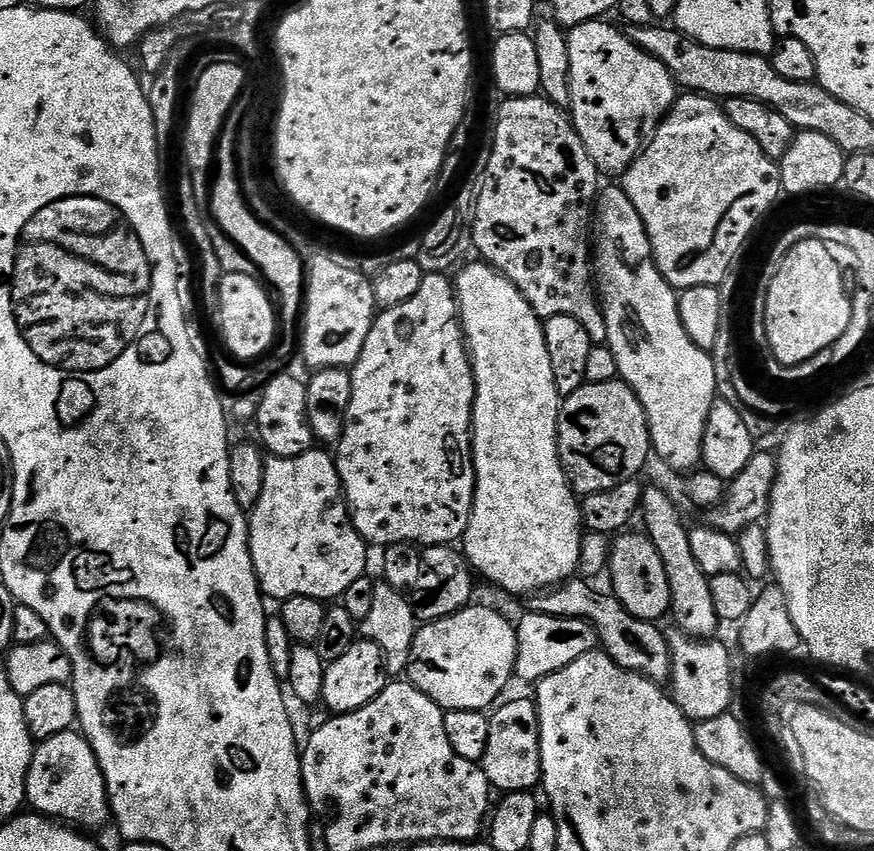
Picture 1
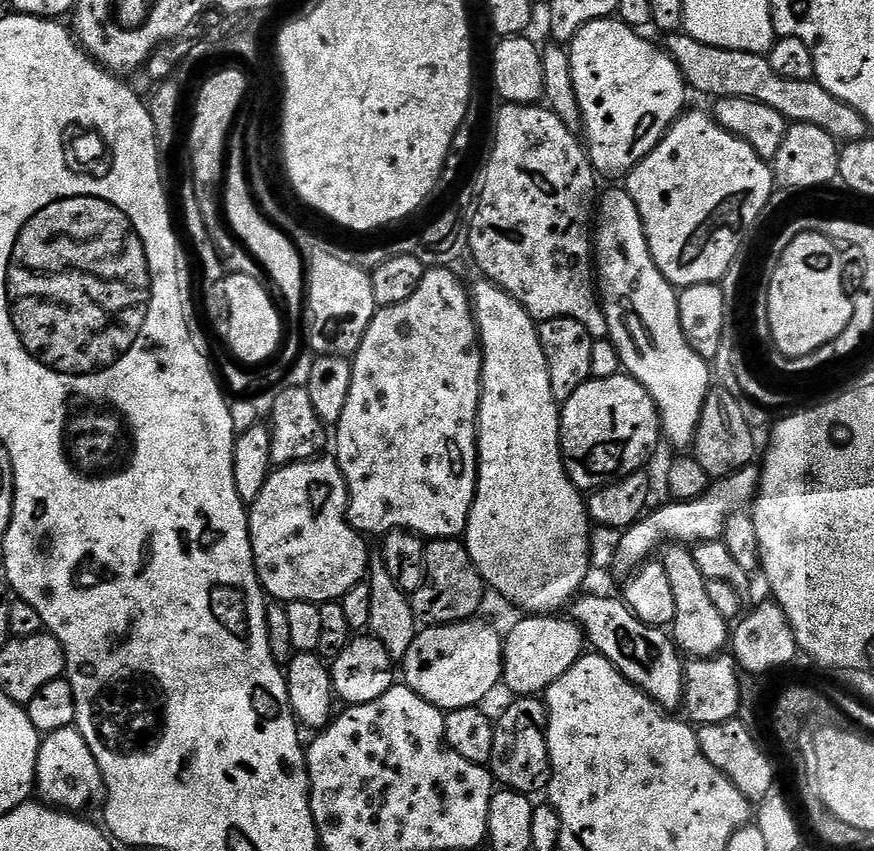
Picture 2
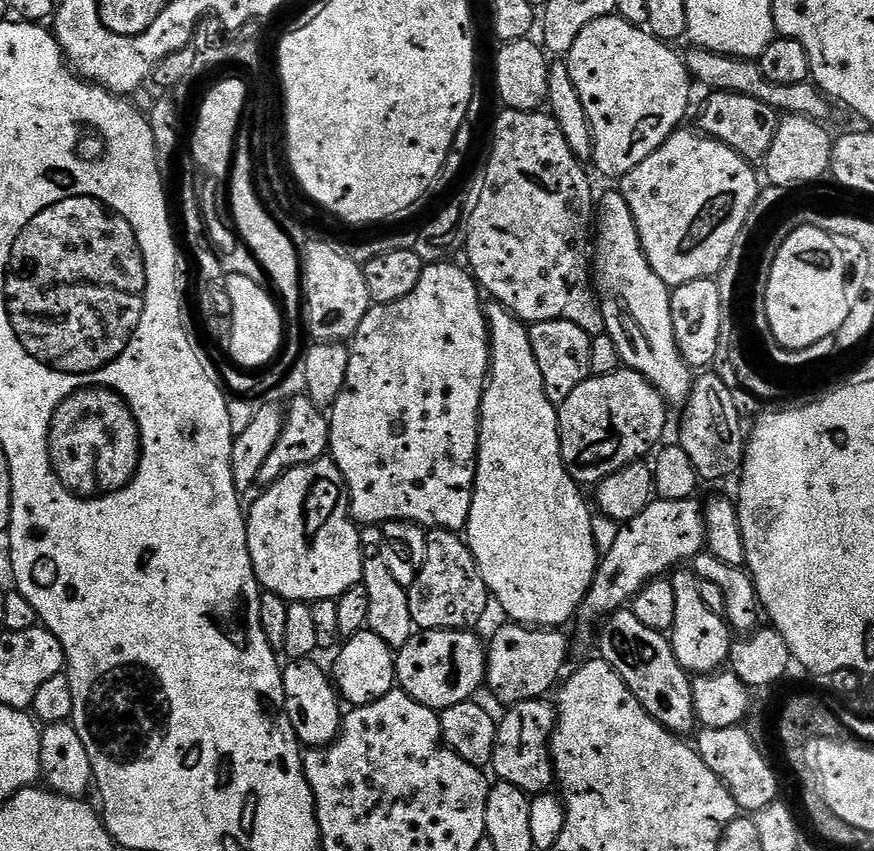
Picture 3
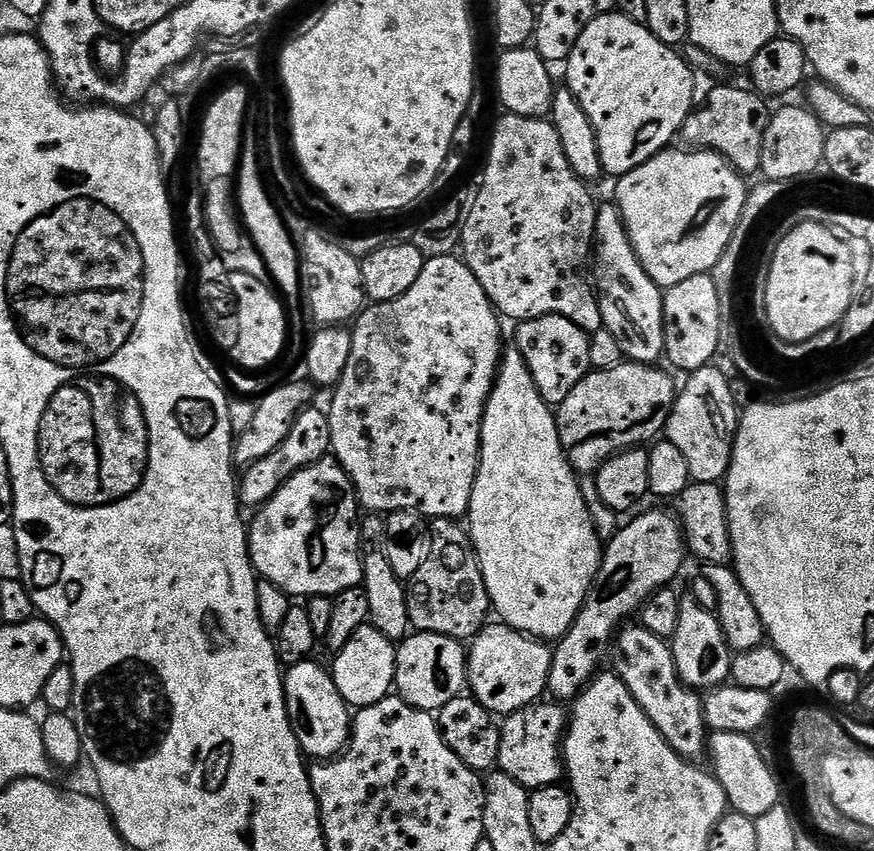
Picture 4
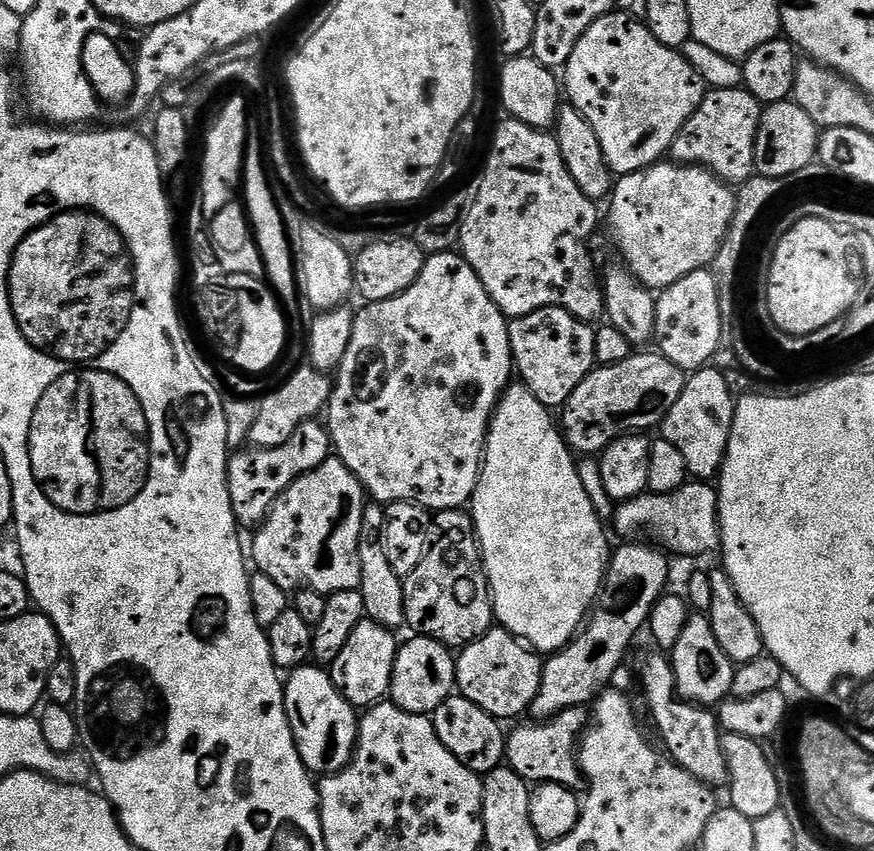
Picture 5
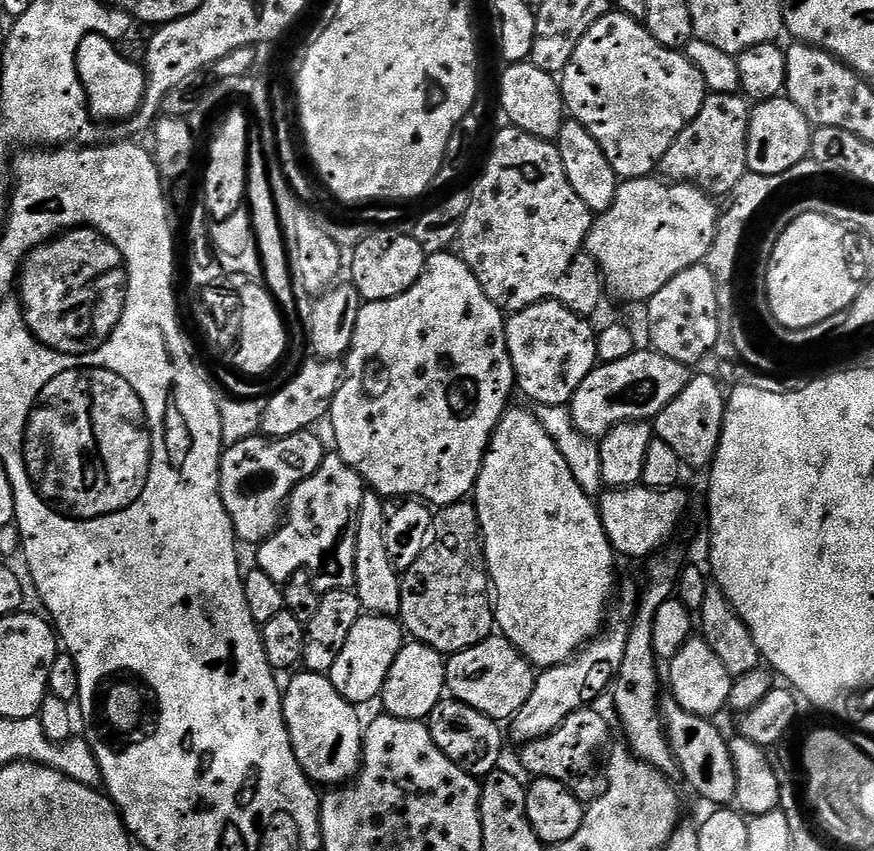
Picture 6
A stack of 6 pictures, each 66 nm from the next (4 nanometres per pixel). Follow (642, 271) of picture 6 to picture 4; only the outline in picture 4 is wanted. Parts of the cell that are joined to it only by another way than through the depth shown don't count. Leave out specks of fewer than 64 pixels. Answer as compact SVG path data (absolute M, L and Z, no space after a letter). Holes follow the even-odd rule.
M669 146L654 158L642 162L634 170L615 181L616 197L614 203L624 220L629 242L632 243L646 274L661 289L678 286L686 278L694 278L711 273L712 267L722 258L734 230L742 218L746 206L749 185L744 185L745 177L724 156L711 150L689 150L687 147Z

